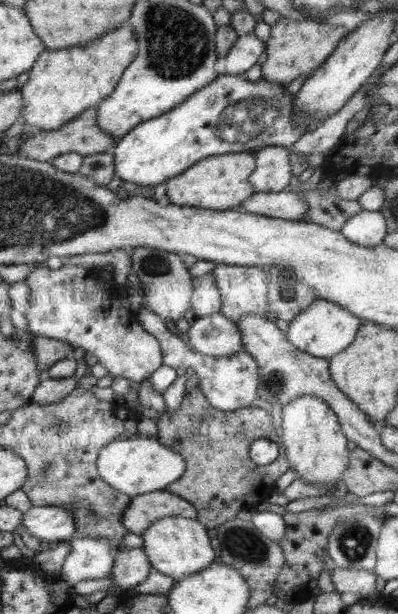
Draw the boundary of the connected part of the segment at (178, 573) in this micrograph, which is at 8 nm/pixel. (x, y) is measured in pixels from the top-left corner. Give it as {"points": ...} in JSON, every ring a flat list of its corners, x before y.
{"points":[[163,517,151,523,150,527,146,528,146,531,140,536,143,538,142,550,149,558,151,567,174,580,193,576,217,560,217,555,211,546,208,530,196,518]]}

